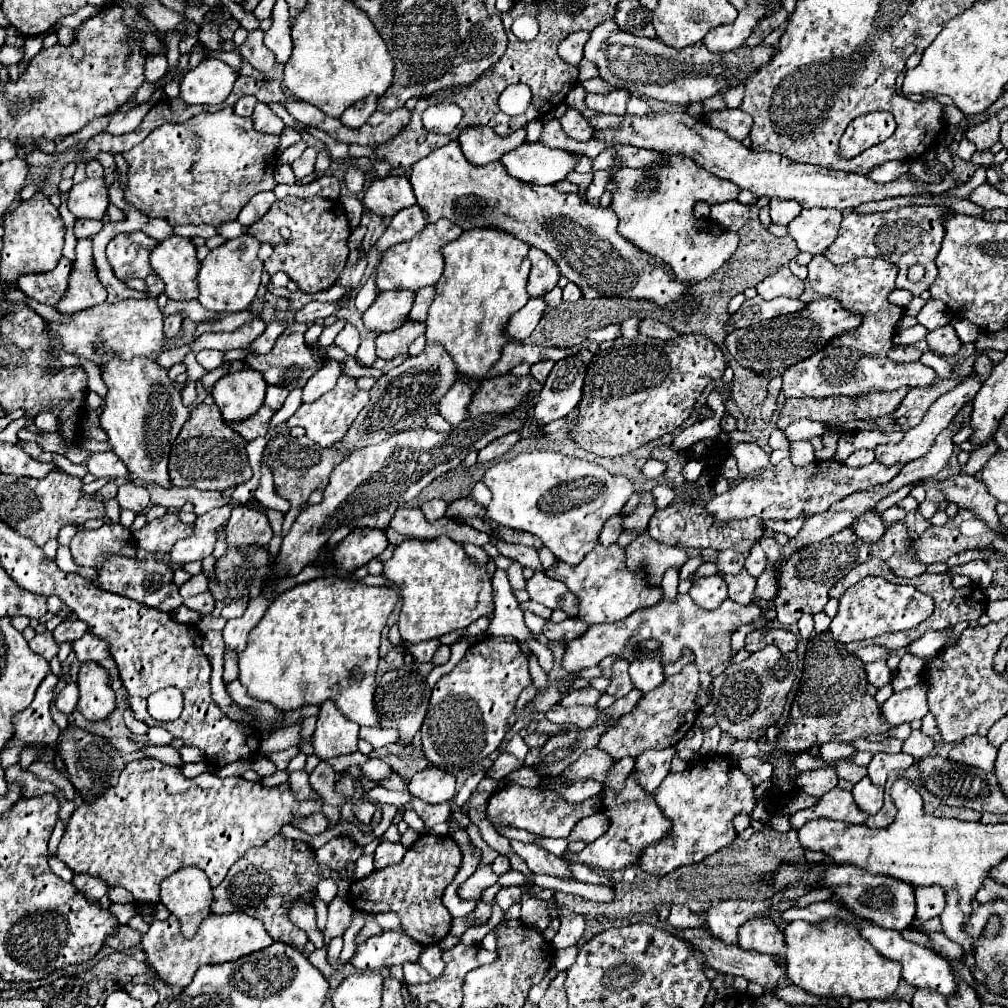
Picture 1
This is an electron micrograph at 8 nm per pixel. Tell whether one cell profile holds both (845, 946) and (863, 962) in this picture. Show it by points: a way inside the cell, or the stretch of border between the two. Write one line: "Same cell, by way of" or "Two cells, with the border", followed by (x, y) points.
Same cell, by way of (853, 956)

